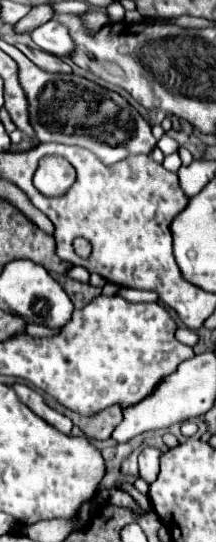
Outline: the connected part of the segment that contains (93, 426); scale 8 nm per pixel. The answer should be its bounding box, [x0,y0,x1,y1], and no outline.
[65,405,123,439]

